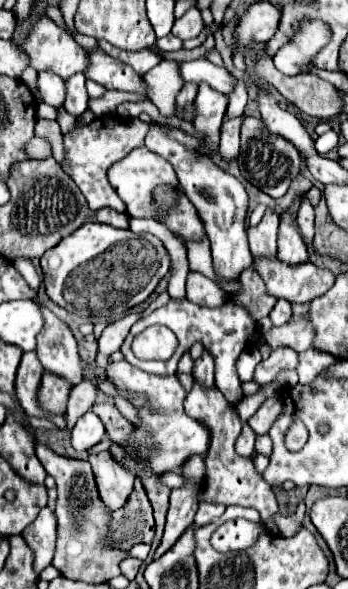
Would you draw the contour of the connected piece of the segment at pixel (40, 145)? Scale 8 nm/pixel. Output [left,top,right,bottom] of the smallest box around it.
[25,138,51,158]

